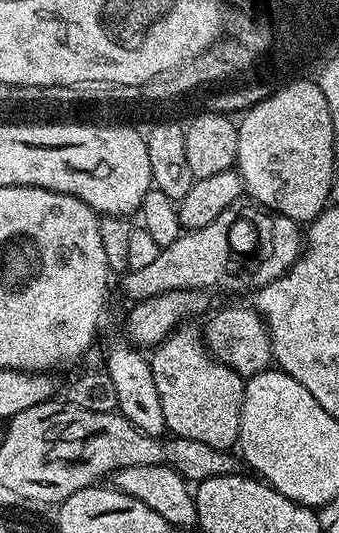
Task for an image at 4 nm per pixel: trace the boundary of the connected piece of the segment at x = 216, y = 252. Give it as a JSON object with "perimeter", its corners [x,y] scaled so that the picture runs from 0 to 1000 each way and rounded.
{"perimeter":[[[714,375],[652,398],[602,428],[543,433],[516,454],[478,463],[442,499],[360,512],[351,540],[378,565],[407,567],[493,546],[634,540],[670,548],[746,548],[844,514],[894,475],[894,432],[879,417],[829,400],[761,386],[740,375]]]}

